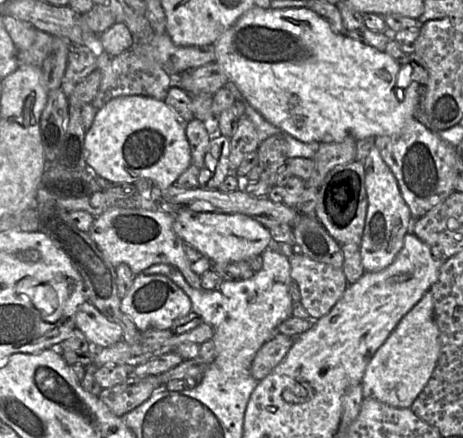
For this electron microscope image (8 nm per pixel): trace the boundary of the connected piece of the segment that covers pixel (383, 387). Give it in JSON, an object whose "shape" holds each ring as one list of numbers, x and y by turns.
{"shape":[[429,290,400,320,369,361,360,383,363,398,395,408,410,408,429,381,439,352,439,330,434,321,433,296]]}

